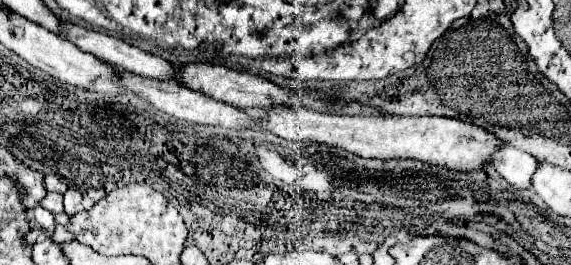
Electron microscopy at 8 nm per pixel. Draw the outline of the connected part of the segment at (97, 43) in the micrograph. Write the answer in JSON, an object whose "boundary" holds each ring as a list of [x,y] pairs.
{"boundary":[[[65,23],[65,33],[69,35],[69,41],[75,43],[81,51],[87,51],[87,53],[93,53],[95,57],[99,57],[101,61],[107,61],[107,63],[113,63],[125,71],[133,71],[135,75],[141,75],[141,77],[149,77],[149,79],[161,79],[161,81],[171,81],[171,83],[179,83],[177,77],[179,77],[179,71],[165,59],[157,57],[157,55],[151,55],[147,51],[141,51],[129,43],[125,43],[123,39],[117,39],[113,35],[105,35],[105,33],[95,33],[95,31],[89,31],[89,29],[83,29],[79,25],[73,25],[73,23]]]}

